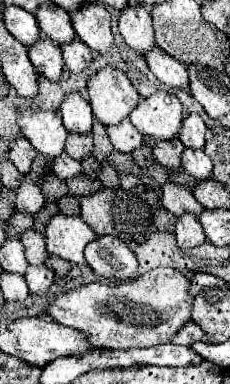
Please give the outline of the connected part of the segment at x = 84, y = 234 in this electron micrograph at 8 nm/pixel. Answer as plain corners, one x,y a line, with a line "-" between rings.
56,214
46,226
48,252
76,266
86,266
84,248
92,240
96,240
96,234
80,216

